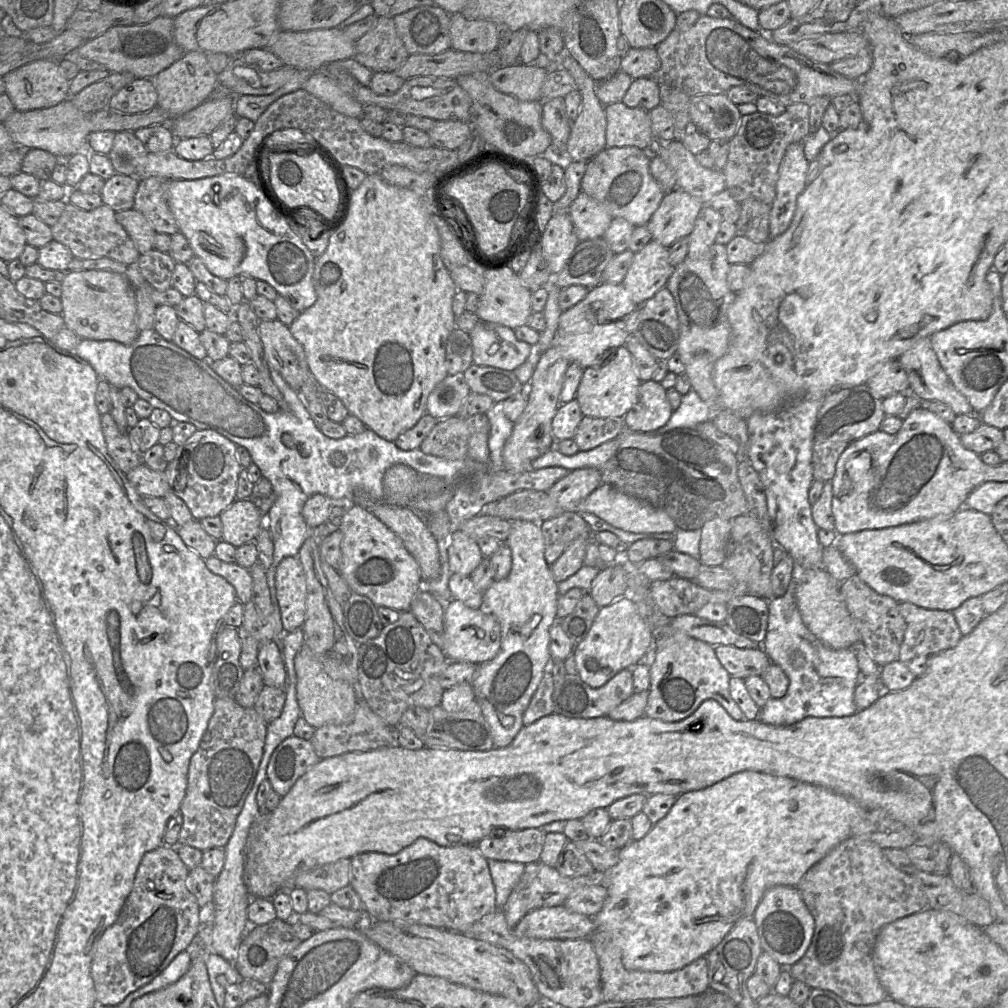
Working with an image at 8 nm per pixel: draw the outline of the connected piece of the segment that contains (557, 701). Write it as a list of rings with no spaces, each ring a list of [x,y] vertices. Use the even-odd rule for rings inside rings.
[[[629,668],[619,671],[599,688],[588,686],[577,674],[566,674],[562,682],[554,683],[554,693],[552,694],[554,714],[582,719],[607,716],[610,711],[620,705],[632,694],[634,694],[633,675],[632,669]]]

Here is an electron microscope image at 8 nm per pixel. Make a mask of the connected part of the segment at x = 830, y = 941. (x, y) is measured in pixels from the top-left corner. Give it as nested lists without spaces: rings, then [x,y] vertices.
[[[849,837],[812,866],[796,888],[815,920],[815,930],[804,956],[788,968],[793,979],[805,983],[811,989],[832,991],[846,1003],[854,1005],[870,1005],[887,999],[888,994],[874,967],[873,949],[885,925],[928,907],[928,898],[916,878],[896,868],[877,843]]]

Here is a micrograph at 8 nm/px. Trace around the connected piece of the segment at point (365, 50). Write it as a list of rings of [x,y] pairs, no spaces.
[[[378,17],[376,25],[355,41],[355,58],[372,72],[394,72],[409,56],[393,18]]]

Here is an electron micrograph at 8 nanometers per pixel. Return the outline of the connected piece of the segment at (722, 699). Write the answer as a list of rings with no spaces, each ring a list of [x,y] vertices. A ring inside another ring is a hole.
[[[660,616],[660,637],[655,639],[655,657],[649,663],[650,686],[644,715],[667,722],[690,716],[707,699],[719,702],[735,720],[745,715],[730,694],[731,675],[720,663],[712,645],[693,638],[681,630],[673,630],[669,620]]]

